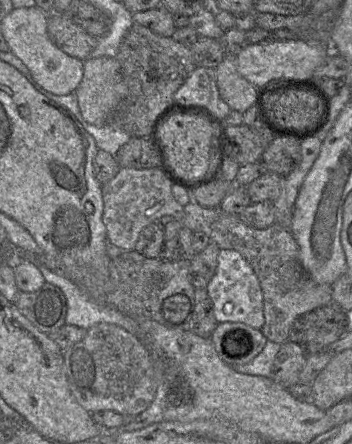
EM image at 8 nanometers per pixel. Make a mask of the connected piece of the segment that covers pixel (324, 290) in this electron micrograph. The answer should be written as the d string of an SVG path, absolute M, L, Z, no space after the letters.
M220 212L219 218L211 225L210 242L214 242L220 249L231 249L239 252L252 266L257 275L263 293L264 325L260 329L264 336L272 342L283 344L288 341L289 330L294 321L302 314L318 307L333 303L332 286L314 282L304 271L299 260L299 248L290 229L274 223L265 229L248 226L238 216Z

